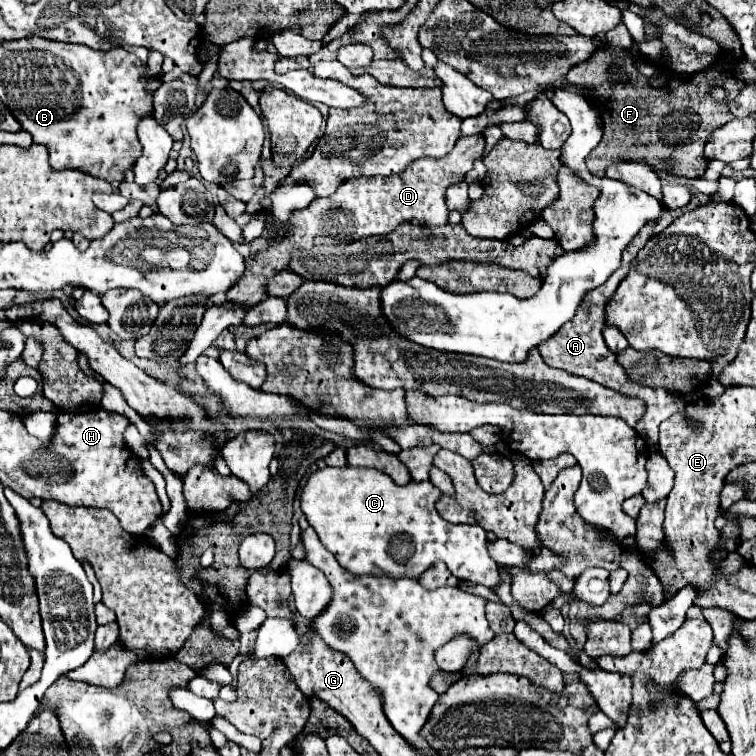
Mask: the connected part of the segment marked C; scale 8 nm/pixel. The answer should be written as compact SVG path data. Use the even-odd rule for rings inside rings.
M345 466L345 468L321 468L317 472L313 472L301 492L301 510L307 518L307 522L315 528L319 540L323 542L323 546L335 554L335 558L339 560L339 564L343 568L347 568L351 574L357 574L357 576L363 576L363 574L371 574L371 576L391 576L391 578L403 578L403 576L411 576L411 578L419 578L435 560L445 560L445 564L450 572L457 578L457 580L467 580L473 582L473 584L483 584L487 588L495 588L501 584L501 574L497 570L497 564L491 560L491 556L487 554L487 538L485 538L485 532L481 532L479 526L469 526L469 524L451 524L447 520L443 520L437 510L435 510L435 502L439 500L441 492L439 488L435 488L429 480L425 482L409 482L407 486L397 486L387 474L379 472L379 470L373 470L373 468L355 468L355 466Z

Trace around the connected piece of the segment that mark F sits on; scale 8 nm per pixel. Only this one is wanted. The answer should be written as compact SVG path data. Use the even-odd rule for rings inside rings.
M601 46L597 48L597 52L593 52L593 56L587 60L587 62L581 62L577 64L577 68L571 68L567 78L571 82L571 86L567 90L571 92L581 92L581 94L587 94L595 108L601 112L601 118L603 118L603 128L605 128L605 134L603 134L603 140L601 144L587 156L587 168L593 176L605 176L605 168L609 164L613 164L613 160L633 160L633 162L641 162L641 164L647 164L655 170L665 170L665 172L671 172L675 176L685 176L685 178L701 178L705 174L705 168L707 168L707 160L703 156L703 146L709 138L709 134L717 128L721 128L723 124L727 124L729 120L733 120L733 114L727 110L727 104L729 104L729 96L737 96L737 92L741 90L741 86L745 86L745 82L729 76L727 72L729 70L729 64L723 64L719 68L711 68L711 70L705 70L701 74L695 74L695 76L687 76L689 80L685 82L681 78L677 78L675 74L661 74L657 78L645 78L641 76L633 62L631 62L631 56L625 52L625 50L617 50L613 52L611 46ZM611 62L617 62L621 64L633 78L633 84L613 84L609 82L609 76L607 76L607 68ZM715 86L721 86L727 90L727 98L723 102L717 102L713 96L711 96L711 88Z

